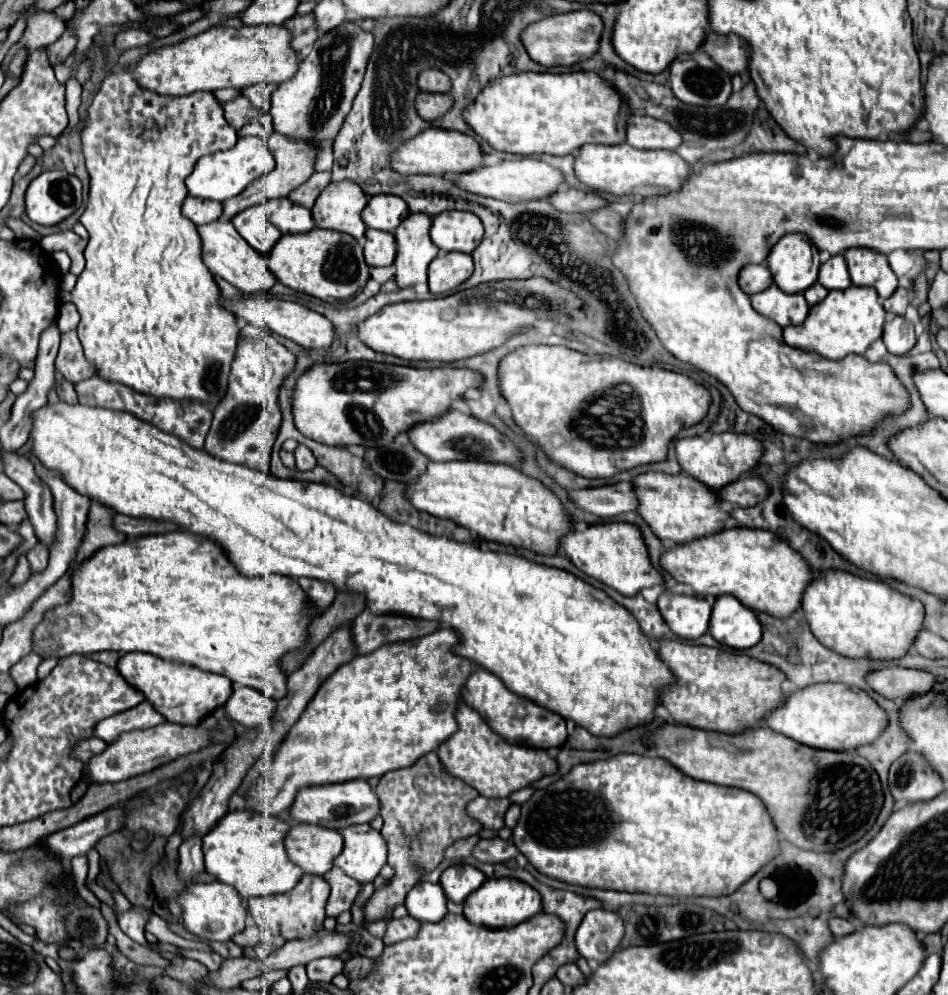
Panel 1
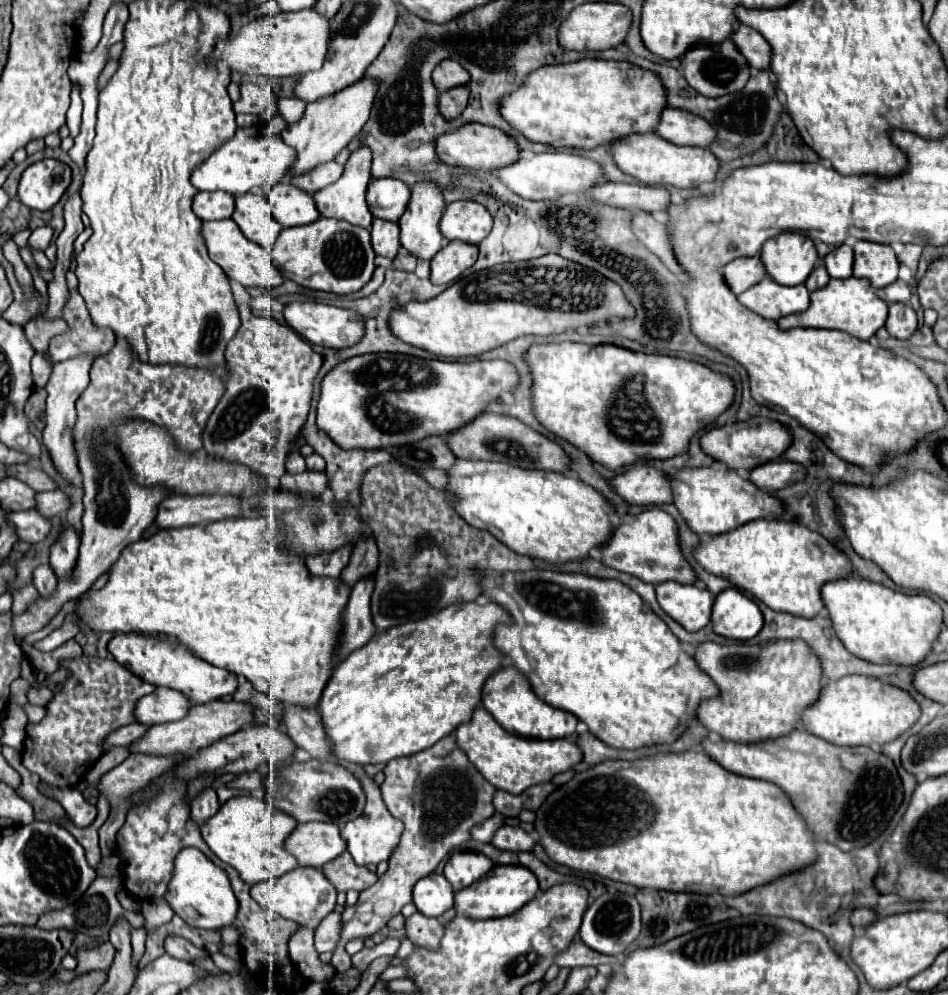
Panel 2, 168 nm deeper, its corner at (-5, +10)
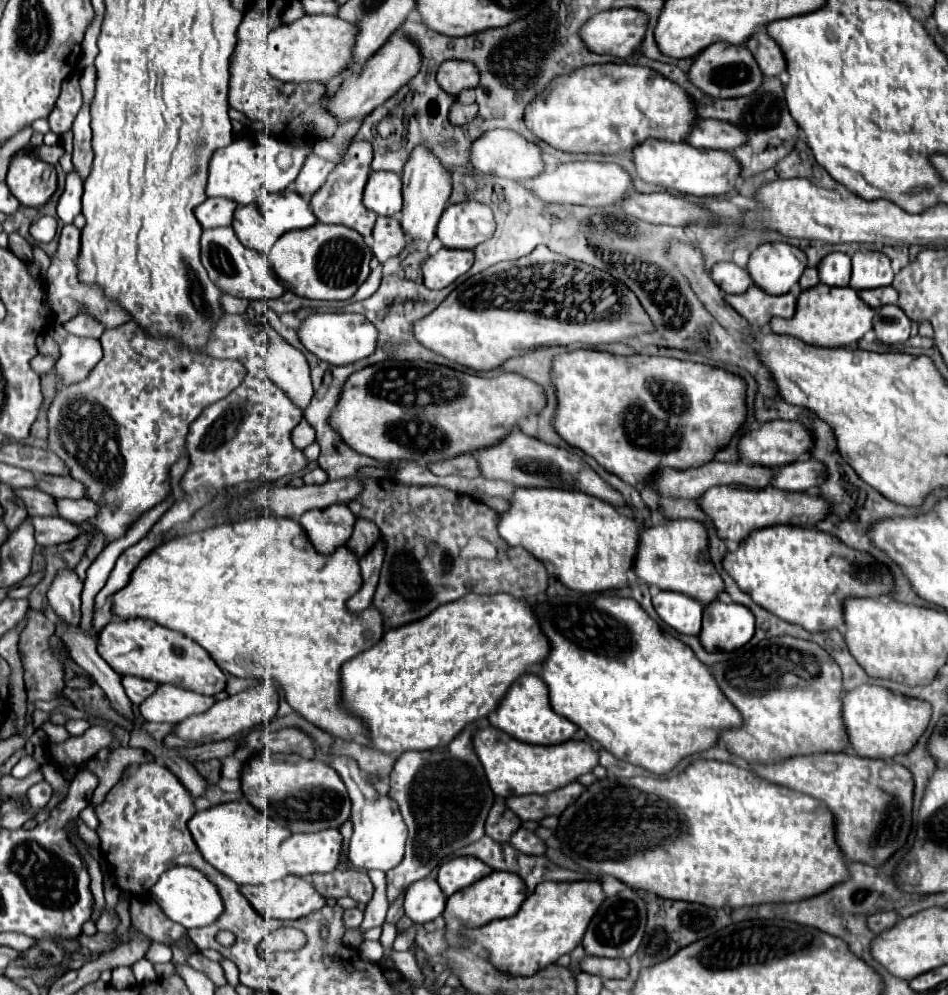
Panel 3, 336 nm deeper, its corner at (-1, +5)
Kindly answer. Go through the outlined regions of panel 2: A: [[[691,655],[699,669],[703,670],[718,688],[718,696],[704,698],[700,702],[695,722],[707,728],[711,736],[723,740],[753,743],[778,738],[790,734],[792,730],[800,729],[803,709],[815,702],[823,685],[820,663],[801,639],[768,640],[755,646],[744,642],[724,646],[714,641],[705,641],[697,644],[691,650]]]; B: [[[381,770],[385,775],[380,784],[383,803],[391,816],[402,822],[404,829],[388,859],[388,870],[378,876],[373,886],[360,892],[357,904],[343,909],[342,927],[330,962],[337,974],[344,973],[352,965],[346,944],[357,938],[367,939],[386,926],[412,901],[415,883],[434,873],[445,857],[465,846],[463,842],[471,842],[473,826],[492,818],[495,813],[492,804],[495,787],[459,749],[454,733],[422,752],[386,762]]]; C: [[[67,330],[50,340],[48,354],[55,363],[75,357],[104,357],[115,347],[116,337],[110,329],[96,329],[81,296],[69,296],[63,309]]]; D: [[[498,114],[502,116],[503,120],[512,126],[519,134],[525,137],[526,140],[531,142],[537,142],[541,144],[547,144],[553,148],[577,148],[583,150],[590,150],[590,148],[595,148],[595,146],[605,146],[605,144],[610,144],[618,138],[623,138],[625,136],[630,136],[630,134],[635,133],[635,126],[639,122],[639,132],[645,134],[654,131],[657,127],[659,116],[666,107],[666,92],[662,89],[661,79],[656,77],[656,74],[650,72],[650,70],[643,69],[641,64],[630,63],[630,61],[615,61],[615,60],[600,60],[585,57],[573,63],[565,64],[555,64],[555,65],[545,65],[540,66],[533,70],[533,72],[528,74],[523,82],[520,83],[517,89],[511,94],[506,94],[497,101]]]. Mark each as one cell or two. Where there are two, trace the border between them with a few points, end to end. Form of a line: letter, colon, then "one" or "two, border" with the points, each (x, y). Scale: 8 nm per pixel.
A: one
B: one
C: one
D: one

